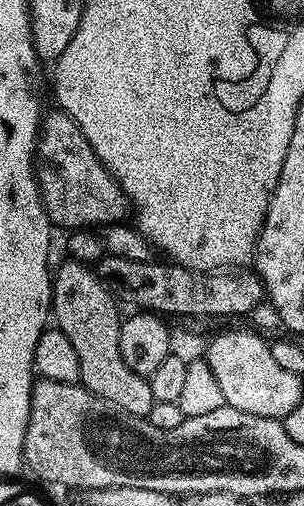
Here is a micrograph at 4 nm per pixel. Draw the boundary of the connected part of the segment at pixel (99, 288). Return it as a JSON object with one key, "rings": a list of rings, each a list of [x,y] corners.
{"rings":[[[66,260],[59,270],[57,267],[53,271],[52,318],[57,329],[72,340],[80,356],[81,385],[123,415],[146,416],[155,404],[152,388],[149,381],[132,372],[132,368],[124,364],[124,356],[120,356],[120,328],[124,318],[118,315],[117,301],[114,291],[85,262]]]}

